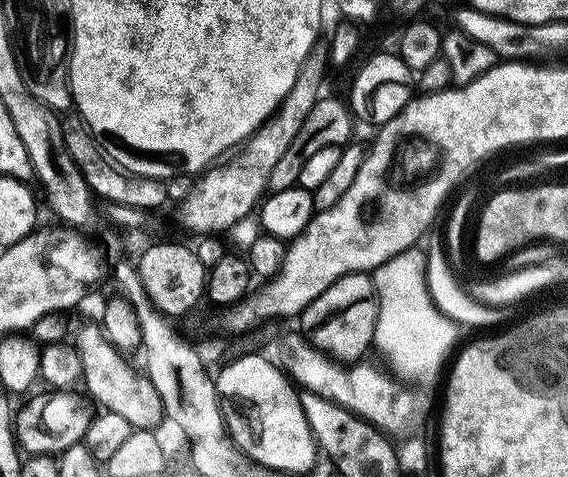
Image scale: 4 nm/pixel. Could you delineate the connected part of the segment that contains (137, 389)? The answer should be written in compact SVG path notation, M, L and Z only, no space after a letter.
M100 325L83 327L77 338L75 334L75 345L81 353L83 386L86 386L84 389L88 397L102 411L110 410L123 416L123 420L127 420L127 424L131 424L134 430L156 431L157 425L165 418L165 409L159 400L159 392L155 392L155 384L151 384L148 374L138 367L137 371L135 367L125 363L126 355L111 345Z

